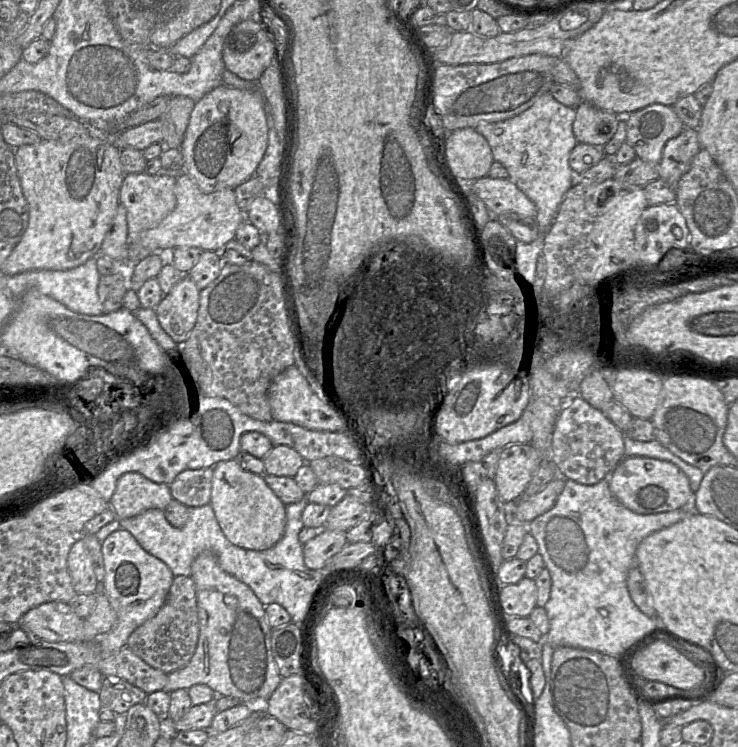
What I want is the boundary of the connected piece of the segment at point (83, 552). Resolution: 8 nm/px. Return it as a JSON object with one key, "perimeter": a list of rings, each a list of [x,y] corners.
{"perimeter":[[[82,536],[77,537],[70,549],[68,570],[74,589],[78,594],[95,593],[98,581],[94,572],[92,557]]]}

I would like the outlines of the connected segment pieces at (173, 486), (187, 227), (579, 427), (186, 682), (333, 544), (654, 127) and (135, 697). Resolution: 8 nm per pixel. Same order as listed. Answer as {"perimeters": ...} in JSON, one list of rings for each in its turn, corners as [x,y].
{"perimeters":[[[[214,467],[190,469],[180,472],[169,485],[172,499],[187,507],[210,504]]],[[[181,172],[176,175],[175,194],[177,198],[175,209],[157,227],[141,233],[137,241],[129,243],[128,238],[128,264],[130,268],[132,264],[152,254],[169,254],[172,250],[181,247],[193,247],[201,251],[214,252],[233,240],[239,225],[247,221],[245,212],[237,204],[233,188],[222,188],[211,193],[205,193],[188,174]]],[[[573,395],[562,408],[554,427],[551,460],[560,476],[593,485],[608,478],[625,457],[625,434],[606,415],[581,396]]],[[[203,551],[193,561],[191,577],[196,585],[198,642],[189,662],[168,674],[167,684],[162,691],[170,693],[176,689],[189,689],[195,684],[205,684],[215,692],[215,697],[230,696],[240,699],[241,704],[249,705],[264,703],[282,679],[271,650],[272,628],[267,621],[265,606],[249,586],[222,570],[211,551]]],[[[322,528],[317,536],[303,545],[304,563],[311,570],[323,570],[328,560],[347,543],[346,532]]],[[[652,104],[630,114],[626,122],[626,142],[635,150],[636,156],[648,163],[658,165],[667,141],[678,136],[684,124],[672,107]]],[[[104,677],[98,693],[101,706],[109,708],[115,714],[124,714],[131,706],[144,703],[148,695],[121,678],[107,677]]]]}

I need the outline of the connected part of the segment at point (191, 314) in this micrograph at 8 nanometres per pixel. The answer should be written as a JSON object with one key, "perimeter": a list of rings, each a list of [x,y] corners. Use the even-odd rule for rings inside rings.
{"perimeter":[[[188,275],[172,287],[156,306],[155,313],[162,329],[178,345],[193,329],[198,309],[200,290]]]}

